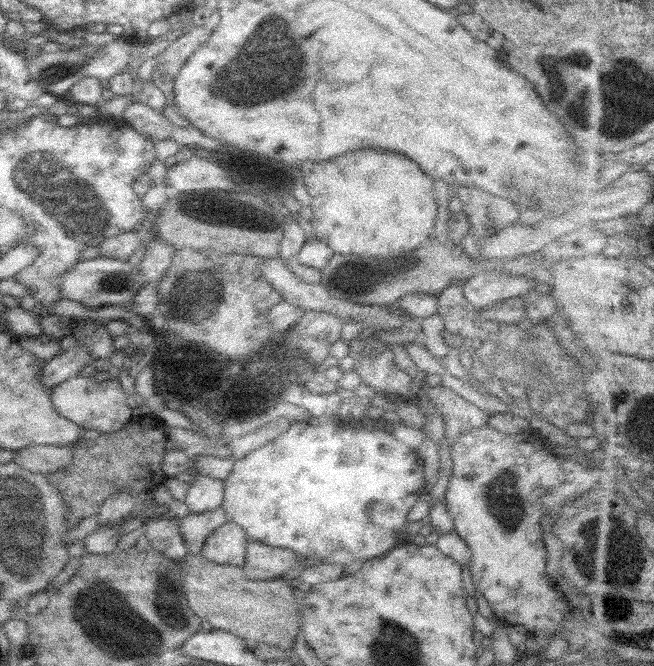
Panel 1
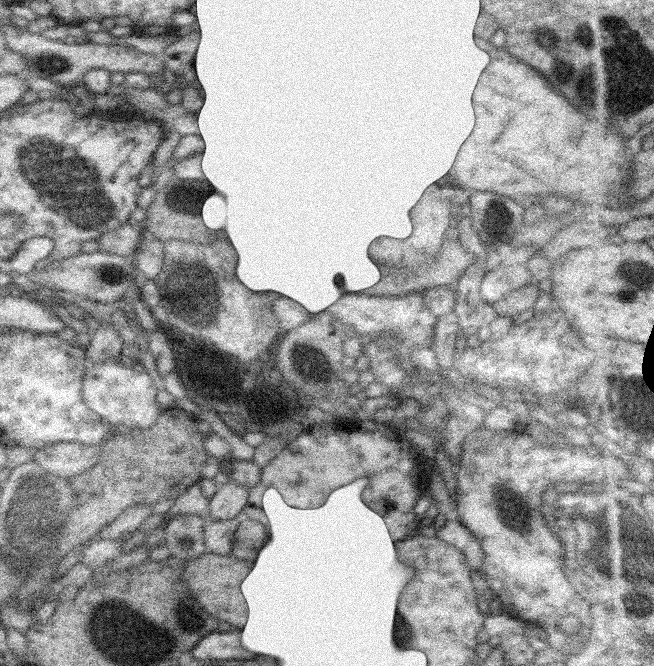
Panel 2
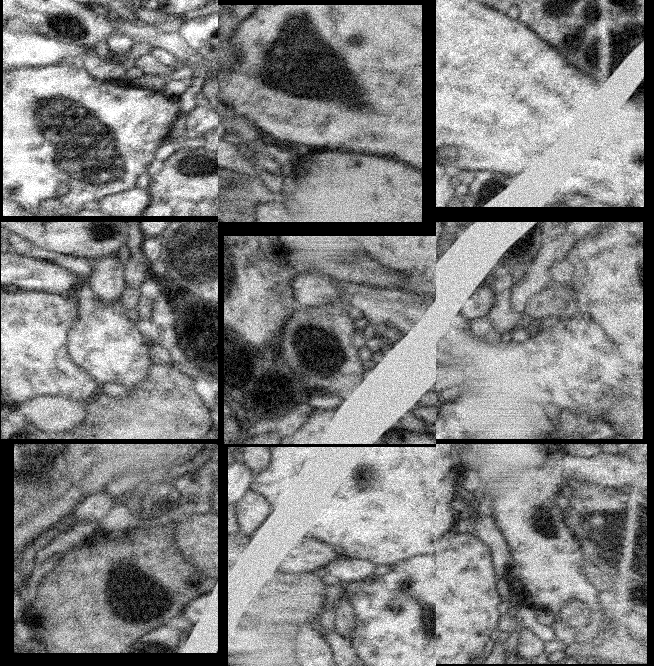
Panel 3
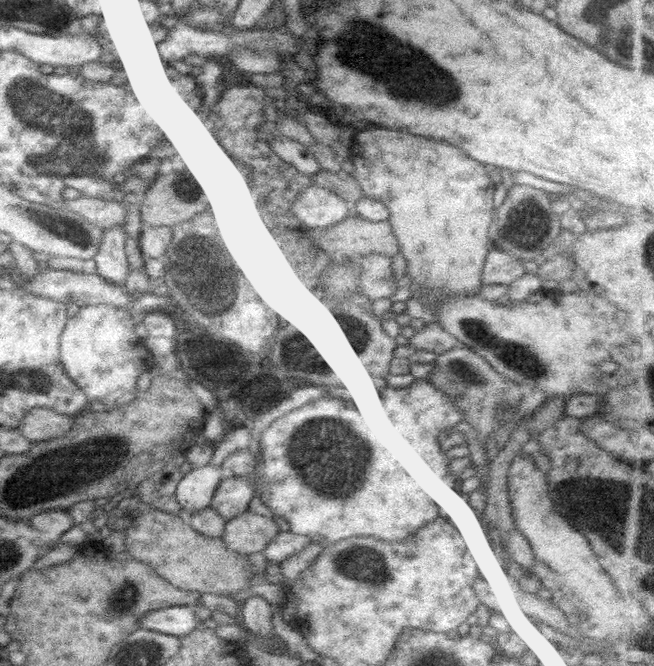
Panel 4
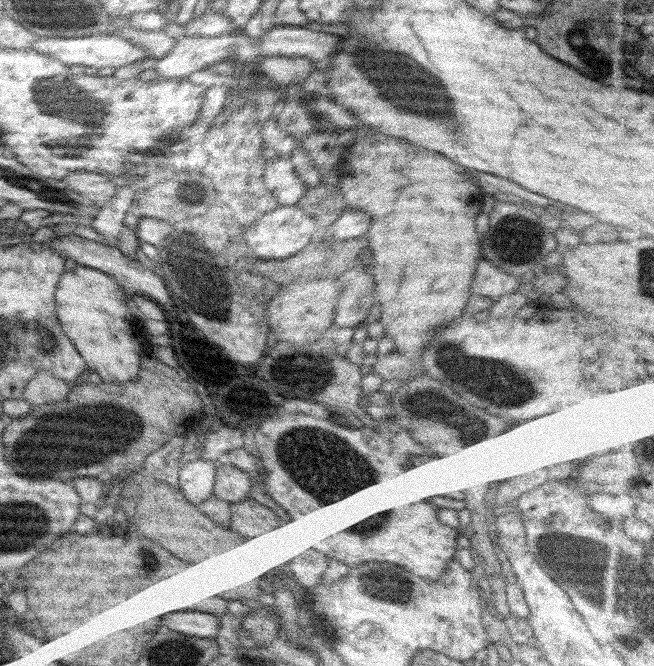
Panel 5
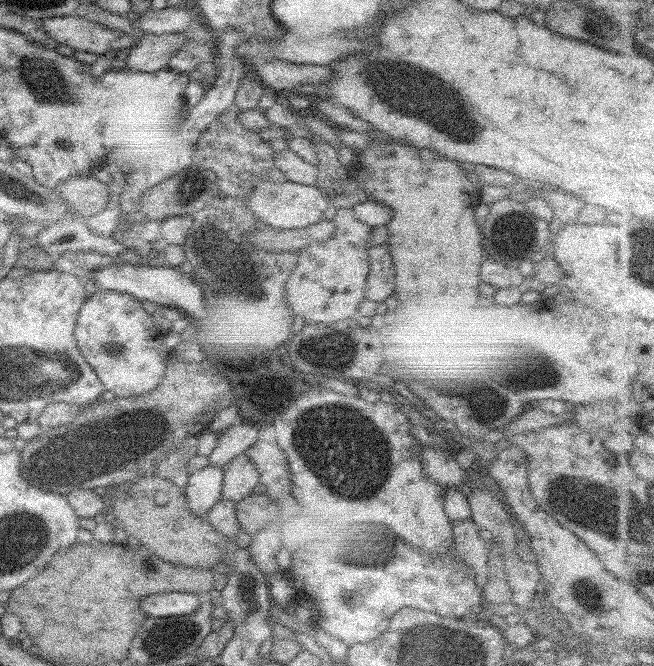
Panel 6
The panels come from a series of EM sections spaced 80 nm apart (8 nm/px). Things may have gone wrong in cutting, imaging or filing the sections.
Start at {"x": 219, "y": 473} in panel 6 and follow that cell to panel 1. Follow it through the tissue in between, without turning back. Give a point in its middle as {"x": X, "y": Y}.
{"x": 205, "y": 493}

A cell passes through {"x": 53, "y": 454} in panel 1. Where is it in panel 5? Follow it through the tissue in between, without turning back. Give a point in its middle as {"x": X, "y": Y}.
{"x": 44, "y": 388}

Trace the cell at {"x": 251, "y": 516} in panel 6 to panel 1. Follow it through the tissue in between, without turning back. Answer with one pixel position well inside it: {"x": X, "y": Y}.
{"x": 262, "y": 562}

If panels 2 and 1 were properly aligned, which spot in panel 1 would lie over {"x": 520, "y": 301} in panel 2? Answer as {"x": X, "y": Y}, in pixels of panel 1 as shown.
{"x": 513, "y": 309}

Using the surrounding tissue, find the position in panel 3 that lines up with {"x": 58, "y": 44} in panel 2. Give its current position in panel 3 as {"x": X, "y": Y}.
{"x": 86, "y": 11}

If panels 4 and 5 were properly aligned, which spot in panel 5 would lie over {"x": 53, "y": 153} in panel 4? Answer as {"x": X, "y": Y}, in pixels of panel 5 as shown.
{"x": 70, "y": 140}

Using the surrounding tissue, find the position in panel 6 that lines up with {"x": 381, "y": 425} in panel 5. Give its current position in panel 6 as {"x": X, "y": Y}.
{"x": 400, "y": 391}

